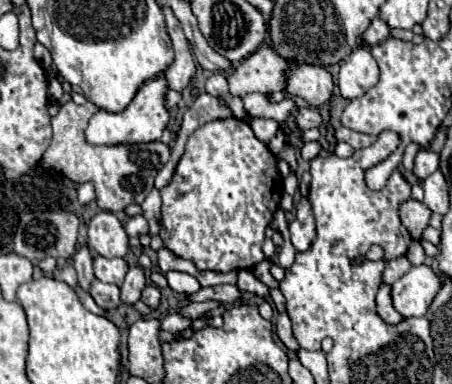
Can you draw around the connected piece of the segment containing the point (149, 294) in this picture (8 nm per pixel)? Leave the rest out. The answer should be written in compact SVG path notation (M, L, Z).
M154 284L146 286L142 290L142 302L148 304L150 308L158 308L158 304L160 304L160 290L158 290L158 286L154 286Z

